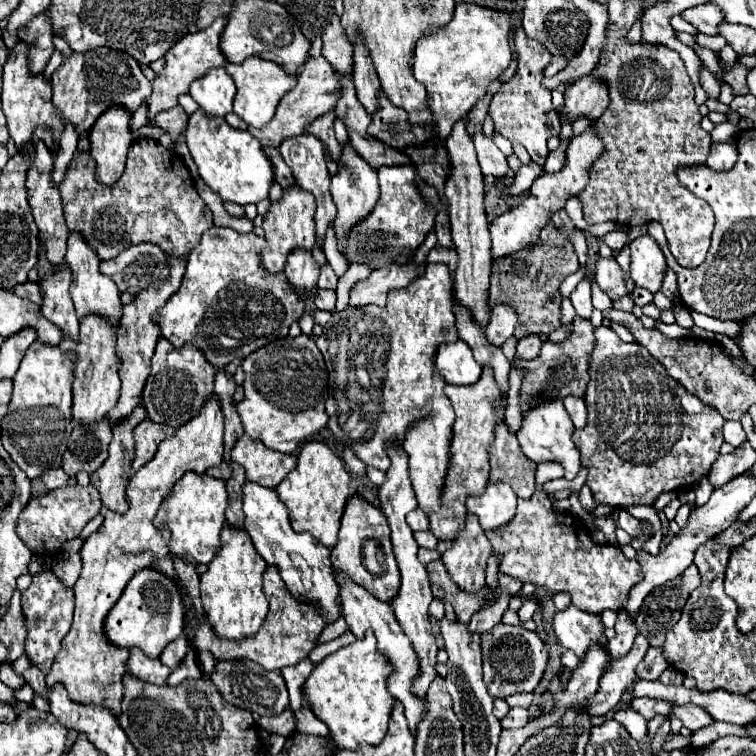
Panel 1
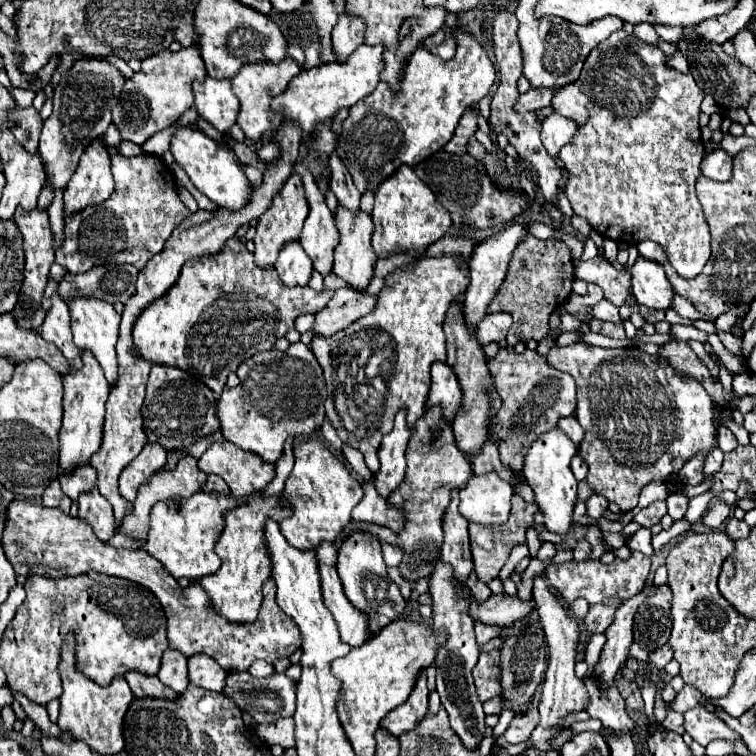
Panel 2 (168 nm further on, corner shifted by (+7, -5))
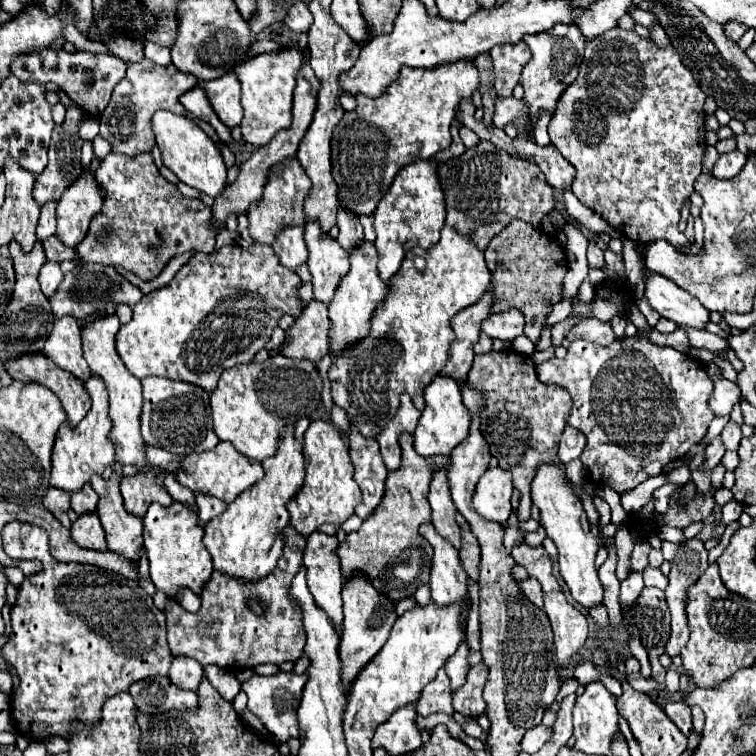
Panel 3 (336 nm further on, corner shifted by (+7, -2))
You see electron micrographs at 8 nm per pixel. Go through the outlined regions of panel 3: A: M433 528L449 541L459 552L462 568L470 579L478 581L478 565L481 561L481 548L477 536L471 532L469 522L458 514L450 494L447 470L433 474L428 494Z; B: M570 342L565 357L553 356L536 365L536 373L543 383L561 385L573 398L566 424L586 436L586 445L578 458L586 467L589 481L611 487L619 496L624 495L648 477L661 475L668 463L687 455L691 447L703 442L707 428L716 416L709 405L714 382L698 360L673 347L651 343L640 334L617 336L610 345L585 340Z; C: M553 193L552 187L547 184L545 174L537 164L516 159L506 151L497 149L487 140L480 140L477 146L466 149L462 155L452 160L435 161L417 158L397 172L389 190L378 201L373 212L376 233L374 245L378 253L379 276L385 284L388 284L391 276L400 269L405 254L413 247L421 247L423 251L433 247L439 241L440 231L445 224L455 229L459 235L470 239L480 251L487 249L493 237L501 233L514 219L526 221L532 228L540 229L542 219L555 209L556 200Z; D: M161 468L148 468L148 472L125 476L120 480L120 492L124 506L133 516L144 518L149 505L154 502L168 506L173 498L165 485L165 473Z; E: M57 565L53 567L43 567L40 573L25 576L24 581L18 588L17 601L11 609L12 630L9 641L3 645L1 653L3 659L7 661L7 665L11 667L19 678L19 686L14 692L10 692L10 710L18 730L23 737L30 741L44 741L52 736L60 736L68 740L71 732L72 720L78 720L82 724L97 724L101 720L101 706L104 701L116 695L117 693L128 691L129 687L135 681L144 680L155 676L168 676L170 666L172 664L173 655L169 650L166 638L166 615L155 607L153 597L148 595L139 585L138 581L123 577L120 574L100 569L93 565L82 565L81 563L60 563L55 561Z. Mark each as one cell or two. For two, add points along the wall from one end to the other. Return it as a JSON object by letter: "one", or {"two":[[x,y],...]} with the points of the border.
{"A":{"two":[[457,513],[455,520],[460,528],[460,550]]},"B":"one","C":{"two":[[436,161],[435,172],[443,193],[444,221],[446,223]]},"D":"one","E":"one"}

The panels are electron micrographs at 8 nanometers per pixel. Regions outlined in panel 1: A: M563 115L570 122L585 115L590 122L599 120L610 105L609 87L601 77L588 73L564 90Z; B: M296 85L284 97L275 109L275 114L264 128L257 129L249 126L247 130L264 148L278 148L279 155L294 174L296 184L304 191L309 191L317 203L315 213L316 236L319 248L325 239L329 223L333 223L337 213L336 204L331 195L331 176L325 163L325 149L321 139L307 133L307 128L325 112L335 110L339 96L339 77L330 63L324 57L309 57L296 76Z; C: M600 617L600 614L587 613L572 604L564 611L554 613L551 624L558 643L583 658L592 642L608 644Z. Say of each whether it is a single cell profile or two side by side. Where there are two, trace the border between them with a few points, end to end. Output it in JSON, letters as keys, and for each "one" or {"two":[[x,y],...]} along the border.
{"A":"one","B":{"two":[[306,132],[287,136],[278,147]]},"C":"one"}

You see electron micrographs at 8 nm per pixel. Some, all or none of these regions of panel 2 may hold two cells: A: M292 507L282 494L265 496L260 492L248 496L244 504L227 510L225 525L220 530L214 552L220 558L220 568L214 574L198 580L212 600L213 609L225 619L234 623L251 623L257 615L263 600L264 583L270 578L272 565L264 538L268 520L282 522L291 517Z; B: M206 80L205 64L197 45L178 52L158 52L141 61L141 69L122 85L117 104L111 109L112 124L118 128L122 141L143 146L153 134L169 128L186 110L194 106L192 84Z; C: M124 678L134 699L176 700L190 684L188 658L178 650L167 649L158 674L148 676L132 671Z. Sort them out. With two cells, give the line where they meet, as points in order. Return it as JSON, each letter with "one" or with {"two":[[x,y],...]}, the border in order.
{"A":"one","B":"one","C":{"two":[[156,675],[166,686],[178,694]]}}

